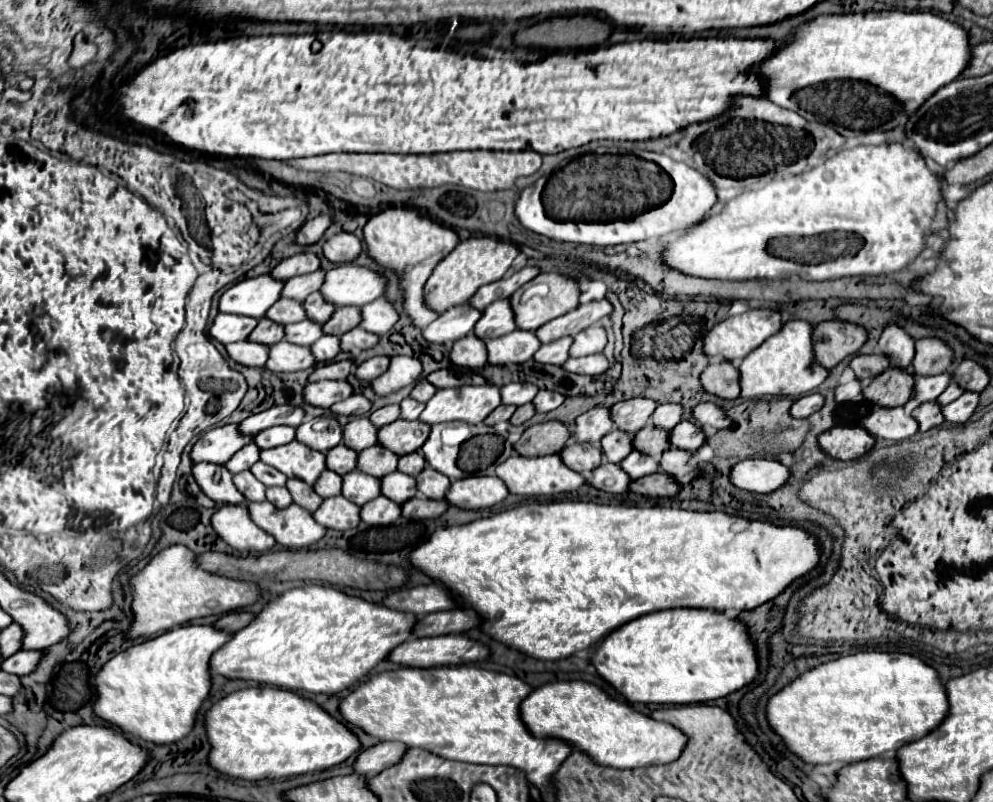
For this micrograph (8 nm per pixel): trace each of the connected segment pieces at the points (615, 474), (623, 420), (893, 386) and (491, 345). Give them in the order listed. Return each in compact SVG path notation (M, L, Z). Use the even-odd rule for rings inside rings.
M604 461L600 467L596 467L592 471L592 479L590 479L592 487L600 489L600 491L606 491L606 493L614 493L614 495L620 495L628 489L628 483L630 483L630 477L614 463L608 463Z
M646 397L620 401L610 407L610 419L620 431L628 435L636 435L650 421L650 415L654 413L656 405L658 405L656 401L646 399Z
M886 369L864 389L864 397L880 407L898 407L914 393L914 377L902 369Z
M516 329L504 337L486 341L488 363L490 365L518 365L530 361L532 355L540 349L540 341L532 331Z

